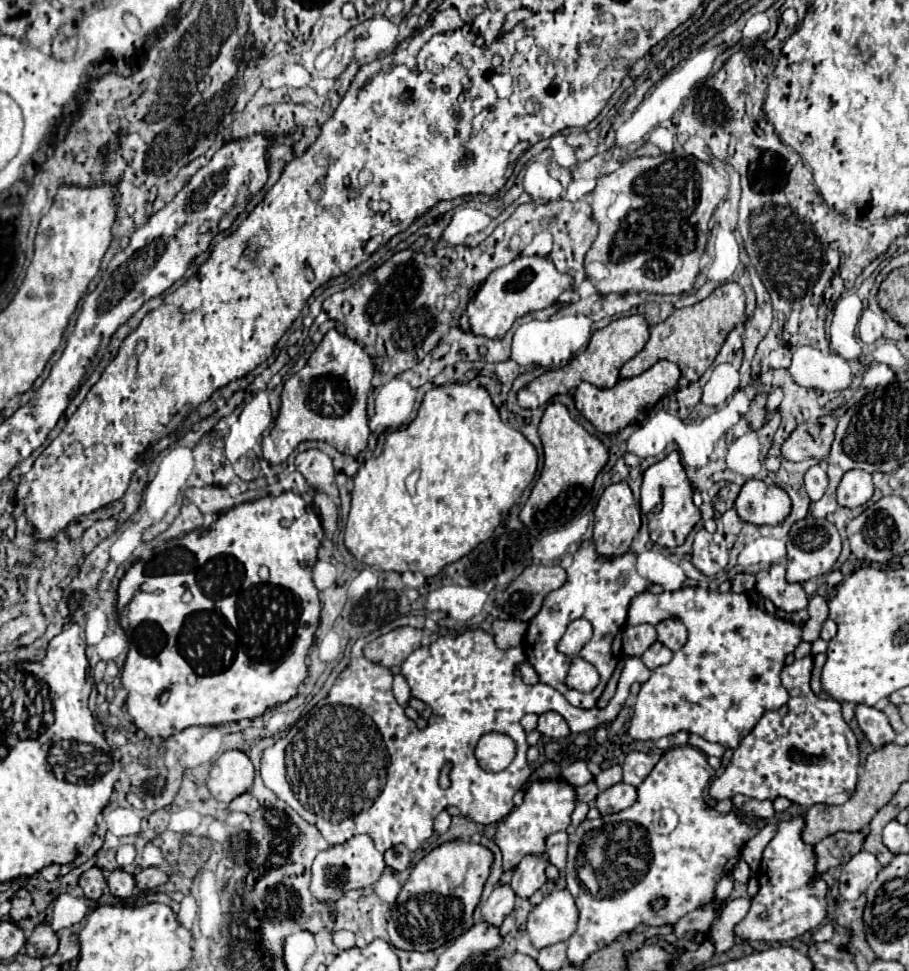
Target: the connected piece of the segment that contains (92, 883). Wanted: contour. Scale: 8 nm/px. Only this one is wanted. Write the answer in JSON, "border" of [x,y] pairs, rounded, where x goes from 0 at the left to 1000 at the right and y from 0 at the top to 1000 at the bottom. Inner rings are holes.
{"border":[[[101,893],[95,899],[90,899],[86,909],[97,926],[110,926],[117,916],[117,905],[112,903],[112,897],[108,893]]]}

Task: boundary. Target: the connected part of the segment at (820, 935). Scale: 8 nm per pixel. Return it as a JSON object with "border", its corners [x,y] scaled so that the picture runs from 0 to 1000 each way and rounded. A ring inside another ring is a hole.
{"border":[[[911,949],[909,953],[904,953],[895,963],[893,963],[893,969],[891,971],[900,971],[900,969],[915,969],[917,963],[920,963],[920,951],[917,949]]]}

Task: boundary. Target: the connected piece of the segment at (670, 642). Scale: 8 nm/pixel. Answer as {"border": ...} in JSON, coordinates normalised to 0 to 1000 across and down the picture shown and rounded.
{"border":[[[730,637],[730,642],[722,644],[724,650],[724,660],[737,666],[739,670],[746,670],[755,662],[755,646],[748,642],[748,637]]]}

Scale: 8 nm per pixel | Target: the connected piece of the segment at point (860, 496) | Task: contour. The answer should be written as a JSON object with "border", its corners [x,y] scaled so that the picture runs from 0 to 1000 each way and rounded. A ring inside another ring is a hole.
{"border":[[[937,483],[928,487],[924,499],[922,499],[922,520],[939,524],[950,520],[959,512],[961,499],[959,489],[946,483]]]}

